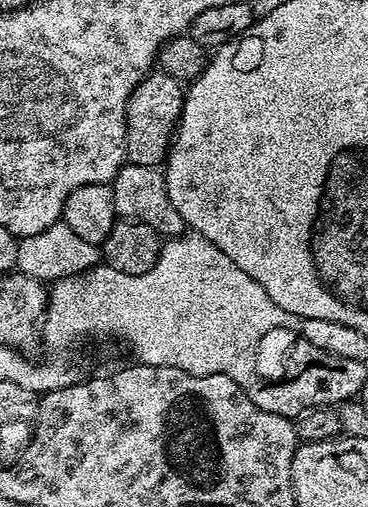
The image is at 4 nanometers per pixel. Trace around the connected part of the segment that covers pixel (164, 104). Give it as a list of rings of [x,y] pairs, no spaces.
[[[152,70],[132,90],[126,107],[126,160],[136,166],[158,168],[170,155],[170,145],[182,117],[183,85],[160,70]]]

